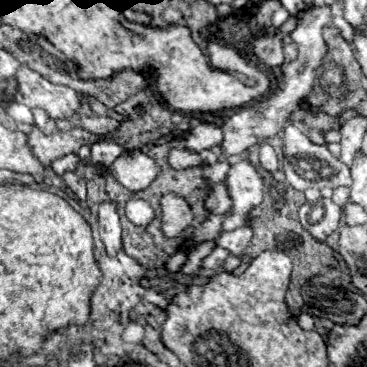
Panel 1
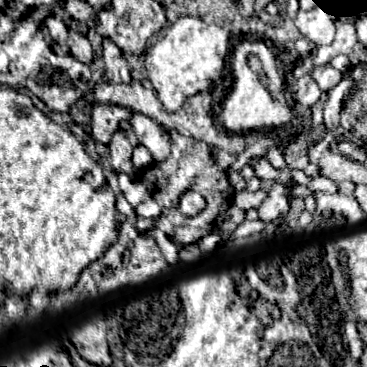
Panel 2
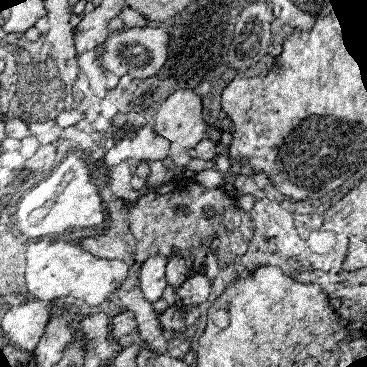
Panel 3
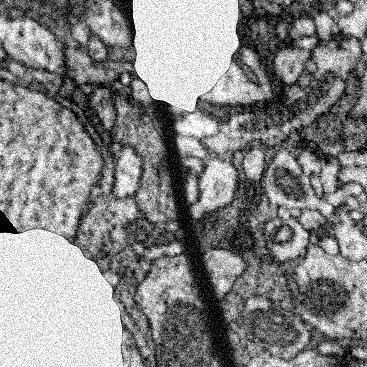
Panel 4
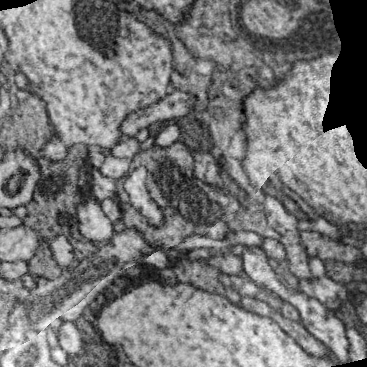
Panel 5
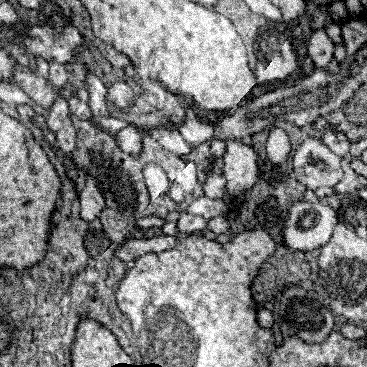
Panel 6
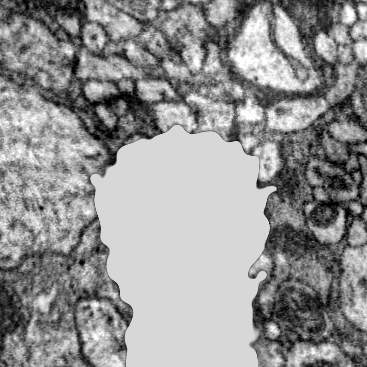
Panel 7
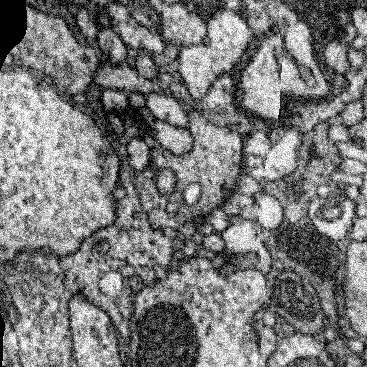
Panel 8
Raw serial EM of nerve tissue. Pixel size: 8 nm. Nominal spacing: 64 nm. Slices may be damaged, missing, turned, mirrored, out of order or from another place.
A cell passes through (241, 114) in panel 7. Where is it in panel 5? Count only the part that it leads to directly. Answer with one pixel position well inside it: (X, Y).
(158, 260)

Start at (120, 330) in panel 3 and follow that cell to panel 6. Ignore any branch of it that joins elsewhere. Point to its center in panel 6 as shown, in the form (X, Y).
(120, 94)

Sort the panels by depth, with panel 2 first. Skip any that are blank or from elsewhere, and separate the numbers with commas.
2, 3, 8, 7, 1, 4, 6, 5

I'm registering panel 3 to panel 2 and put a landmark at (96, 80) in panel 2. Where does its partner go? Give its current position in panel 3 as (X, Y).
(142, 338)

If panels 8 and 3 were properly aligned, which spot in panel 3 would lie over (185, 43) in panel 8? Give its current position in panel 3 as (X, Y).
(82, 302)

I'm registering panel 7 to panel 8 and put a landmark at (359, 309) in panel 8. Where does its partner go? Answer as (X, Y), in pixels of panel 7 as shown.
(363, 307)

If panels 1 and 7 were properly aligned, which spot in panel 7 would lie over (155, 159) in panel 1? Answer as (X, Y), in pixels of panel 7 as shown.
(196, 114)

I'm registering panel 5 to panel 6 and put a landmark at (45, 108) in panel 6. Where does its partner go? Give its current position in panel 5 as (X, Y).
(301, 235)

